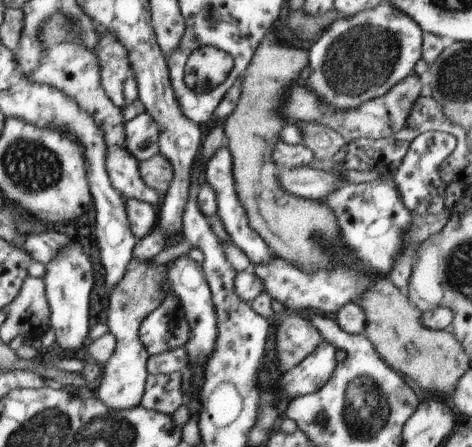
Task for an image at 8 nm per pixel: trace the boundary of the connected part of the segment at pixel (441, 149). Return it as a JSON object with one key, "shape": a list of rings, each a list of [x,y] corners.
{"shape":[[[424,132],[410,143],[406,156],[393,173],[393,184],[401,193],[402,203],[414,214],[439,214],[443,210],[446,182],[440,177],[443,165],[456,147],[455,138],[445,132]]]}

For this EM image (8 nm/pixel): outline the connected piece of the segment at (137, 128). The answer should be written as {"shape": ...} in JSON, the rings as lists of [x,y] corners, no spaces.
{"shape":[[[144,112],[127,122],[125,136],[125,148],[139,162],[161,155],[161,126],[151,114]]]}

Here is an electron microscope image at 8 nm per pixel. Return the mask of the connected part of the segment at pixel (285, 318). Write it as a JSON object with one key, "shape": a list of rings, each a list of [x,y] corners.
{"shape":[[[282,314],[275,332],[275,352],[279,352],[279,368],[284,373],[301,364],[323,343],[322,332],[307,317]]]}

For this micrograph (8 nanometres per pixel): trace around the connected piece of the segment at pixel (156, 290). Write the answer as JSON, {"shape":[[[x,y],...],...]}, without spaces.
{"shape":[[[131,258],[127,274],[113,292],[110,293],[110,306],[107,322],[110,332],[117,338],[117,348],[113,358],[102,366],[102,377],[98,385],[98,397],[113,410],[137,408],[142,404],[148,379],[149,350],[141,340],[141,325],[147,316],[155,312],[166,299],[163,292],[163,274],[168,266],[155,265],[152,260],[143,262]]]}

